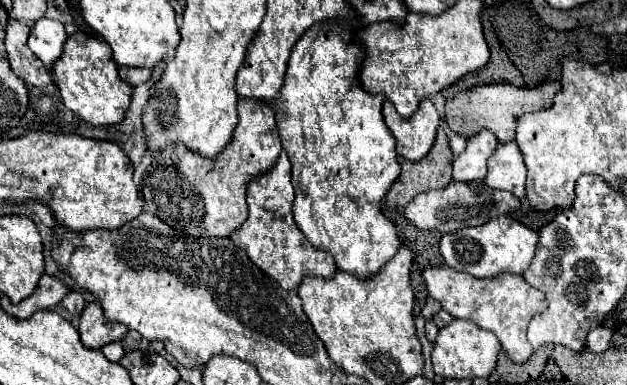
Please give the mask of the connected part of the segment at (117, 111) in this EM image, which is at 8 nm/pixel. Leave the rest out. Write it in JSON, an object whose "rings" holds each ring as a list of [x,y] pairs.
{"rings":[[[82,31],[68,35],[62,55],[58,57],[58,63],[54,63],[52,67],[52,73],[54,73],[64,105],[70,111],[74,111],[80,119],[92,125],[94,123],[102,123],[102,125],[122,123],[126,109],[130,105],[132,87],[120,79],[118,65],[114,63],[112,51],[104,41],[100,41],[98,37],[86,35]]]}

